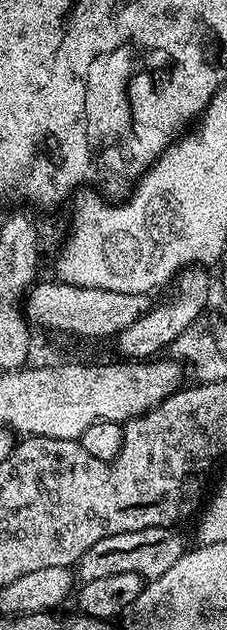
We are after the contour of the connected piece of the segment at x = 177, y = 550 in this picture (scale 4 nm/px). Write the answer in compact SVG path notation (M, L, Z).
M175 526L151 527L114 533L114 537L102 537L102 541L90 545L90 549L86 549L86 553L80 558L79 578L89 583L98 577L114 577L114 573L138 573L145 581L162 577L162 573L166 573L166 569L170 569L170 565L174 565L178 557L186 554L184 539L176 530Z

